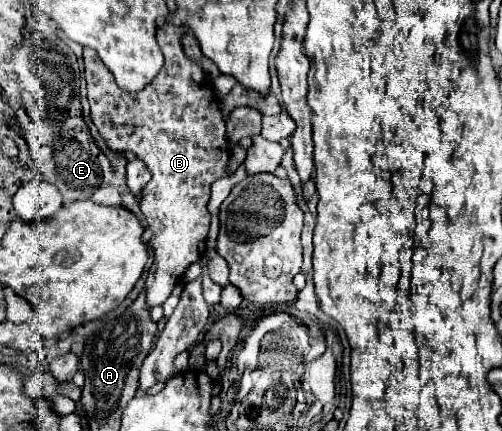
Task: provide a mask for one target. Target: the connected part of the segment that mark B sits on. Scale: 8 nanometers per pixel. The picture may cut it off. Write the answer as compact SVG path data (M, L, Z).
M162 24L156 28L156 42L160 44L160 50L164 54L164 66L156 74L156 78L140 92L122 92L118 84L114 82L114 76L110 70L100 62L98 54L90 48L84 48L84 76L86 76L86 88L88 88L88 102L90 102L90 114L92 122L96 124L98 132L106 140L110 150L130 150L134 152L148 170L152 172L150 182L142 190L140 210L146 214L148 226L152 230L152 254L154 264L148 272L148 278L144 282L146 290L146 304L148 306L162 306L166 298L172 294L174 286L178 284L178 278L188 270L192 262L200 260L207 250L204 238L208 236L210 228L210 212L208 212L208 200L210 200L210 184L222 176L228 176L228 158L230 148L226 142L226 130L224 130L224 116L220 110L220 102L212 90L210 80L204 76L202 68L194 64L180 46L180 36L186 34L182 28L174 28L170 24Z

